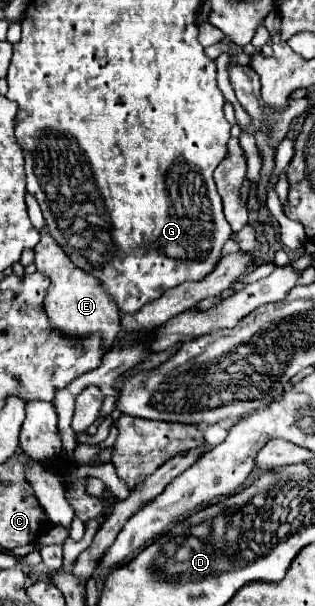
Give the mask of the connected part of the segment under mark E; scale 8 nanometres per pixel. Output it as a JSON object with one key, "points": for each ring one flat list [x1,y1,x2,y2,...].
{"points":[[42,229,40,235,40,243,34,247,34,263,40,273,46,273,50,277,50,287,44,297,44,309,50,323,72,337,86,337,94,331,102,331,104,343,116,341,120,333,120,311,116,309,112,297,108,297,104,289,100,289,100,281,96,281,96,277,84,273,82,269,72,265,72,261,68,261,68,255,60,249,60,245,46,229]]}

